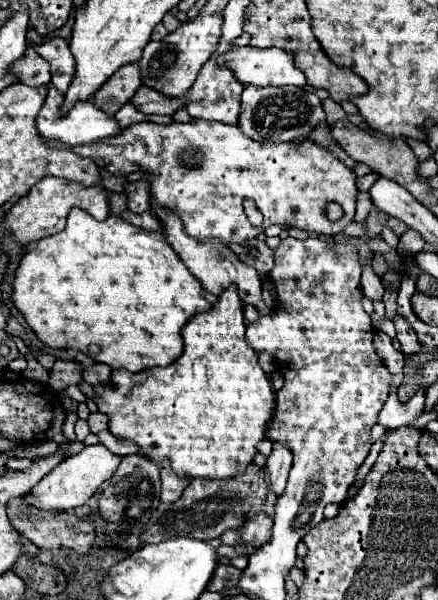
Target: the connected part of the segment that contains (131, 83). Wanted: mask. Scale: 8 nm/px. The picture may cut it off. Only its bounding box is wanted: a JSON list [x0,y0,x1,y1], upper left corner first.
[93,63,141,113]

